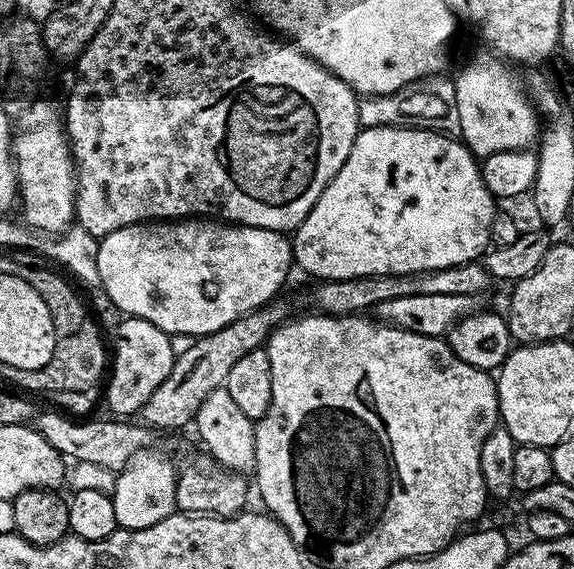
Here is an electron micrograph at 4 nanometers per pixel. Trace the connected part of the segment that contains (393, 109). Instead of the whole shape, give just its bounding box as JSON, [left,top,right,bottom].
[357,76,460,134]

